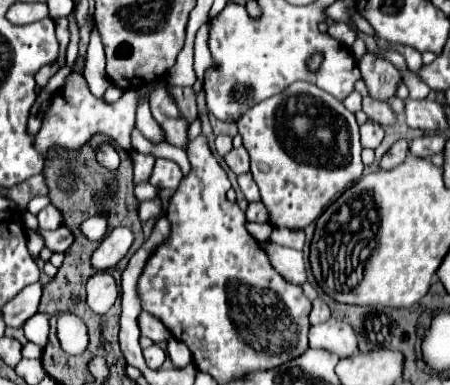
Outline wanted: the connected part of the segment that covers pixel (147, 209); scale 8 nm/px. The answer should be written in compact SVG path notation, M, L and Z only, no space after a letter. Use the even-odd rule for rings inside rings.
M151 199L151 201L139 201L137 203L137 213L139 213L139 219L141 221L147 221L147 219L155 219L163 213L163 205L159 199Z

